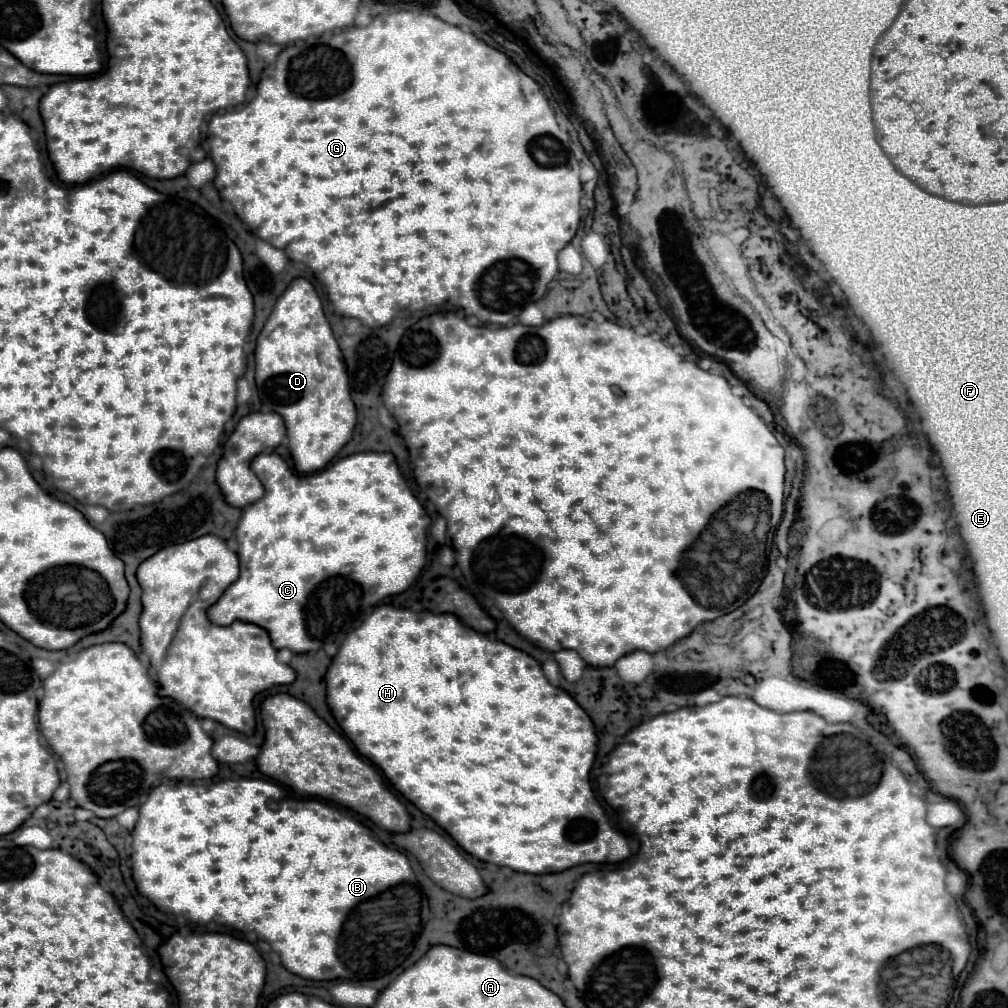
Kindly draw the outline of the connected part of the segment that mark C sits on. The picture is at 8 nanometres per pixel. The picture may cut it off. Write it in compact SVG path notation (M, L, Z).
M260 453L254 461L252 461L252 471L256 473L256 477L262 481L266 493L262 499L258 499L256 503L248 505L244 509L242 519L238 521L236 527L236 539L238 539L238 557L240 557L240 577L238 581L234 581L226 593L220 597L220 601L210 607L208 617L212 623L216 625L230 625L234 621L246 621L246 623L256 623L260 627L264 627L276 649L290 649L294 653L306 653L306 651L318 651L322 649L324 643L342 643L344 637L362 625L362 621L368 615L368 601L370 601L370 613L372 609L390 595L398 595L402 591L406 591L410 587L410 583L415 581L420 575L426 564L426 529L430 525L430 517L424 511L424 507L418 503L418 499L412 495L410 487L406 485L398 463L394 459L392 453L354 453L348 455L344 459L338 459L336 463L328 465L326 469L318 471L318 473L310 473L310 475L302 475L302 473L294 473L286 461L276 455L276 453Z

